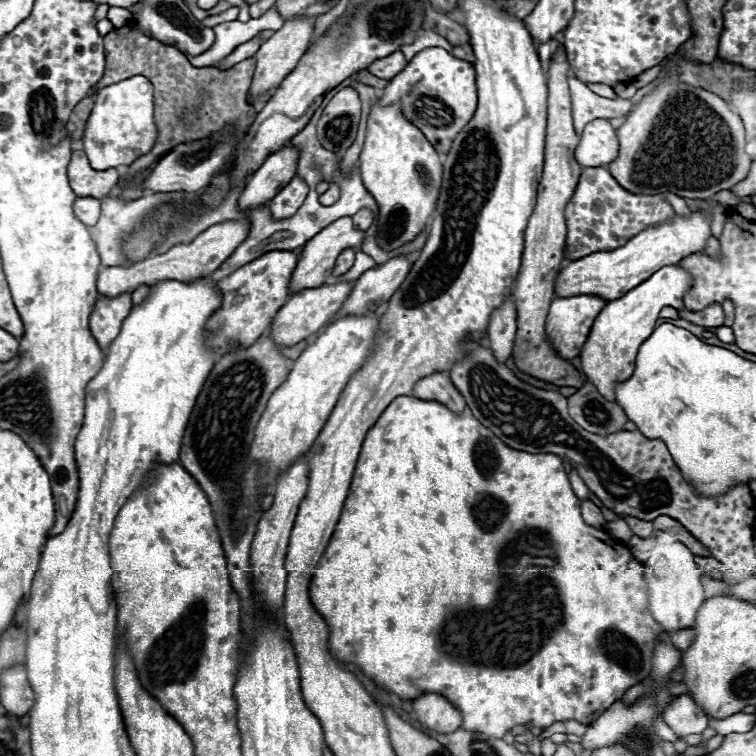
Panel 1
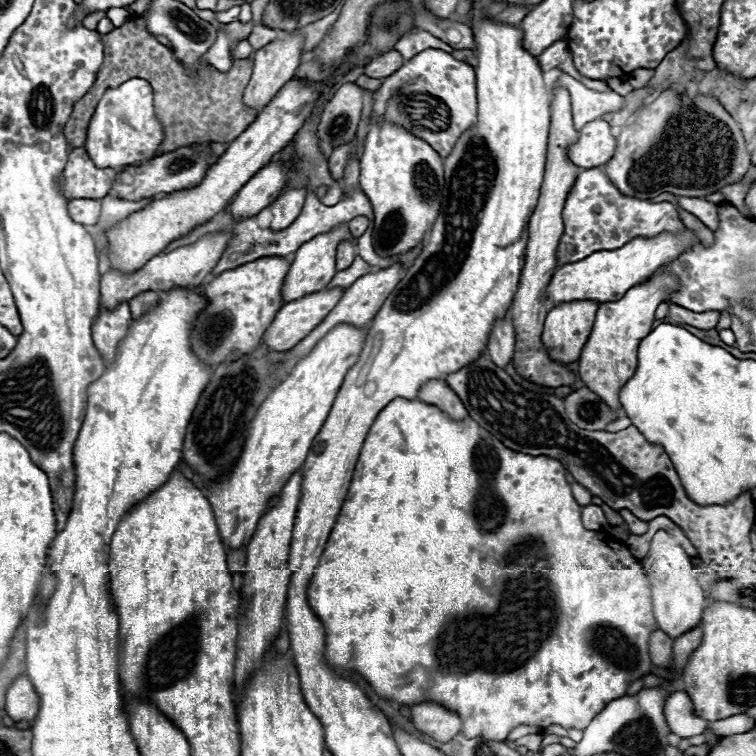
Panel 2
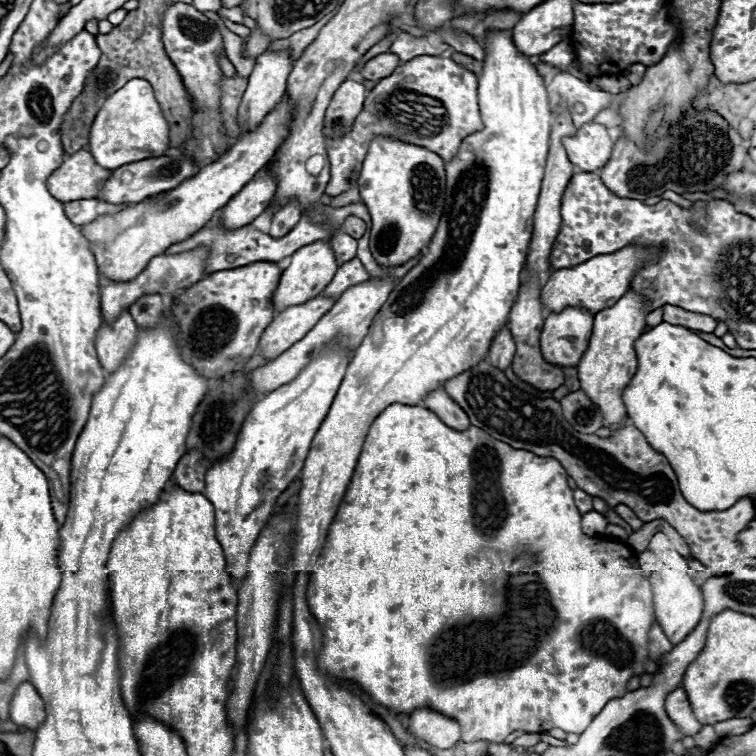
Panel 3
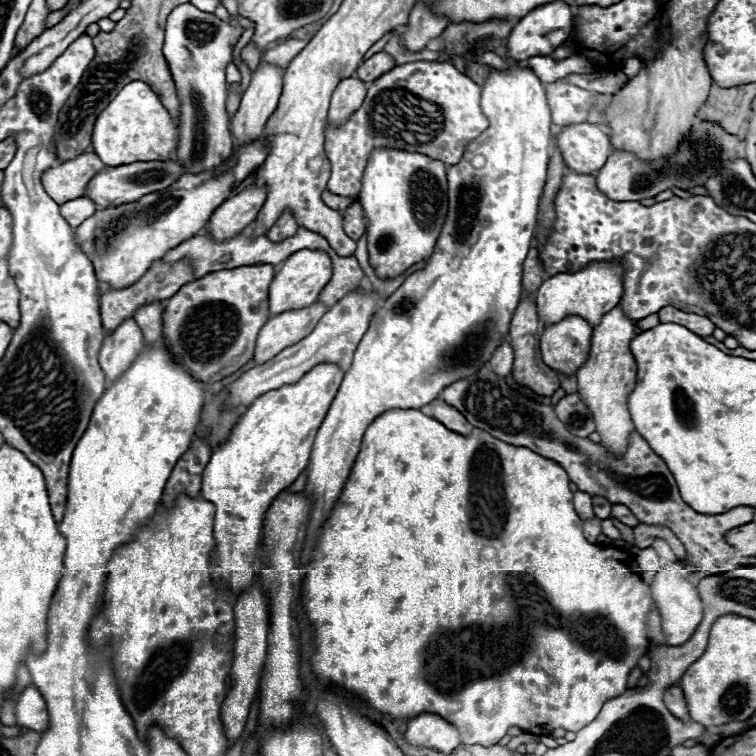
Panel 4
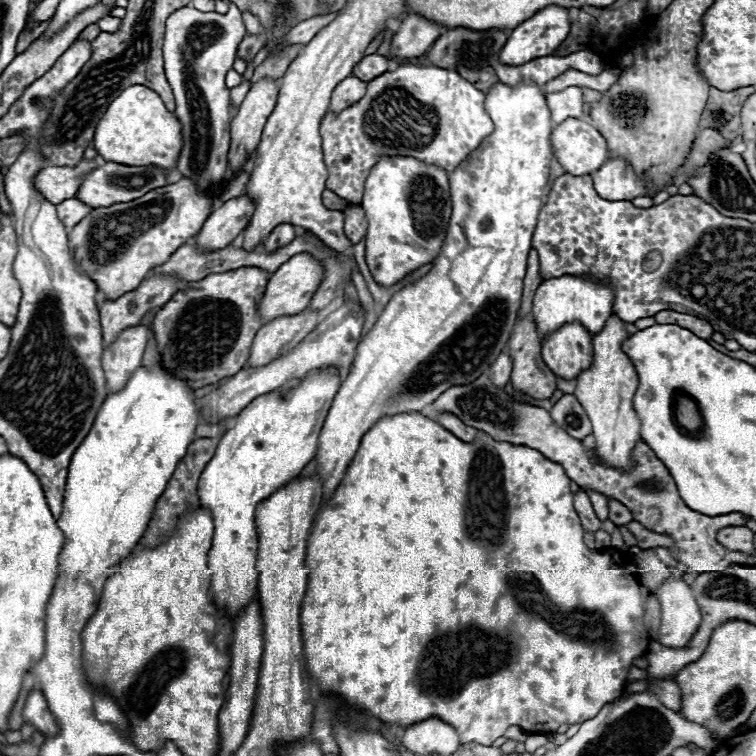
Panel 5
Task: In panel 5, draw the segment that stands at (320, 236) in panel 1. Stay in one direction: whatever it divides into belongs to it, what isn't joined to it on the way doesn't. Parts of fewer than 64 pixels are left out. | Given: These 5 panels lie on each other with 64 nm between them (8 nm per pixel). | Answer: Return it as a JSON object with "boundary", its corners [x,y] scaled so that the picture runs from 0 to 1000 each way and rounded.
{"boundary":[[[392,336],[378,349],[373,349],[357,365],[354,378],[352,378],[352,386],[349,386],[347,397],[344,397],[341,410],[344,410],[347,426],[352,429],[352,426],[357,426],[362,421],[370,421],[370,418],[397,415],[407,405],[413,389],[418,386],[418,381],[421,381],[423,370],[426,370],[426,360],[429,360],[426,357],[426,349],[421,344],[415,344],[413,339],[407,339],[407,336]]]}

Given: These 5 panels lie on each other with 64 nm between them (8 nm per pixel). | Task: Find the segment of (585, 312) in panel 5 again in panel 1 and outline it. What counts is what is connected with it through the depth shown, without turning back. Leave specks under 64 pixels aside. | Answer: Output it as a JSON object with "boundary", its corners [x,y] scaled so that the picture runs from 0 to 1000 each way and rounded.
{"boundary":[[[915,280],[910,288],[894,286],[889,294],[878,299],[862,299],[862,304],[852,304],[833,315],[823,328],[807,331],[807,333],[786,333],[780,339],[772,339],[767,344],[754,347],[749,354],[741,357],[733,389],[738,394],[754,394],[754,392],[794,392],[799,397],[804,394],[820,394],[820,389],[828,389],[836,384],[836,378],[844,378],[852,373],[852,368],[860,368],[873,352],[886,352],[899,347],[899,341],[918,336],[921,331],[931,331],[931,320],[939,312],[939,291],[926,283]]]}

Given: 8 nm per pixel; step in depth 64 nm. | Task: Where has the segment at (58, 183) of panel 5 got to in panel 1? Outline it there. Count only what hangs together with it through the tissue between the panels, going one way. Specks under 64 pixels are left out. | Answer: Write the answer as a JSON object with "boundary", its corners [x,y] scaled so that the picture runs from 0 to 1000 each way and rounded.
{"boundary":[[[98,198],[90,217],[90,238],[93,249],[101,259],[122,259],[138,262],[156,243],[159,230],[153,222],[124,225],[111,204],[111,198]]]}

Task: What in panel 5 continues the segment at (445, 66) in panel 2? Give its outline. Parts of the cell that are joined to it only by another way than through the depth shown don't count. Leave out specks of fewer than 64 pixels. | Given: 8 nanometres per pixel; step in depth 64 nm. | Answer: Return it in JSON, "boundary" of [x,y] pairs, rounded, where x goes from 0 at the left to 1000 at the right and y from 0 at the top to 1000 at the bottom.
{"boundary":[[[532,85],[519,95],[508,95],[505,101],[487,108],[484,127],[476,135],[460,140],[447,151],[431,148],[423,159],[426,204],[429,217],[434,222],[431,249],[455,262],[458,267],[476,270],[484,235],[497,220],[497,214],[508,206],[542,206],[561,217],[574,217],[590,225],[593,230],[601,228],[608,214],[619,209],[619,204],[630,198],[653,172],[653,161],[640,143],[640,132],[643,127],[601,93]]]}

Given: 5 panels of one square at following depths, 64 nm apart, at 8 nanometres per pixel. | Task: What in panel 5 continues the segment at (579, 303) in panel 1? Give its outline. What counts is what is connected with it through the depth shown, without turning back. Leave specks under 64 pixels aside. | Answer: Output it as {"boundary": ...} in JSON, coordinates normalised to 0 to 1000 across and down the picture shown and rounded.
{"boundary":[[[765,426],[746,429],[717,450],[717,474],[735,497],[759,503],[786,479],[783,444]]]}

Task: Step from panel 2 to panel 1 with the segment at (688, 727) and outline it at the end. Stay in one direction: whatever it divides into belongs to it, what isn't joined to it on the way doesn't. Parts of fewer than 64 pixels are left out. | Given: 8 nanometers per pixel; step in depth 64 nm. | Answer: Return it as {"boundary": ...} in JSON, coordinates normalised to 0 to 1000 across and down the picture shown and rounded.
{"boundary":[[[910,918],[889,923],[889,929],[878,937],[876,950],[899,976],[910,971],[929,971],[937,963],[937,950],[926,944],[926,937]]]}

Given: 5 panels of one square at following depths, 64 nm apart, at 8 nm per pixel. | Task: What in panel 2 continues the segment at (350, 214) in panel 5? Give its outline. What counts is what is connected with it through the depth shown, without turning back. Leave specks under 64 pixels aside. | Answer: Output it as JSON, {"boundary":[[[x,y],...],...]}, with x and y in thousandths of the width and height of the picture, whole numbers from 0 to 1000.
{"boundary":[[[474,286],[460,294],[460,304],[468,315],[476,315],[484,307],[484,302],[487,302],[487,288],[481,288],[481,286]]]}

